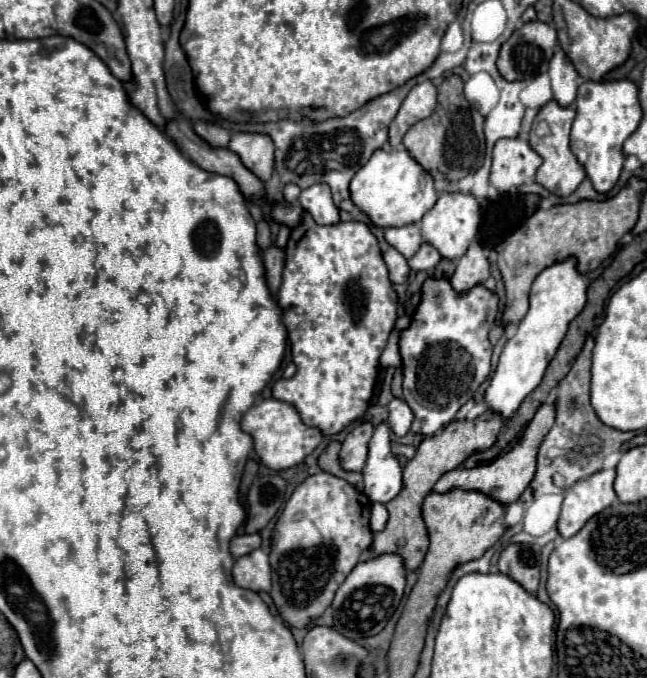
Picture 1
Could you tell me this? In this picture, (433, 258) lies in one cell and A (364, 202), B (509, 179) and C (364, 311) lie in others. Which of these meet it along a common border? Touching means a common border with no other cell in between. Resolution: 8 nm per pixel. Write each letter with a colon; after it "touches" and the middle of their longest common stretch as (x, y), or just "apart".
A: apart
B: apart
C: apart

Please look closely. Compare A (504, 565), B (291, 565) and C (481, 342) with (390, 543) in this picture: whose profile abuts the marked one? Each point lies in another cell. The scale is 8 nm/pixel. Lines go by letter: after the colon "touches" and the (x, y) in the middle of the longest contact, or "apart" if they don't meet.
A: apart
B: touches (371, 540)
C: touches (438, 431)

